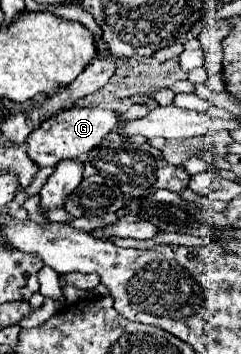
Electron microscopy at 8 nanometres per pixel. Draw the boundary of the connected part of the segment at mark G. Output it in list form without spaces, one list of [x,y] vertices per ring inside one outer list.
[[[73,107],[71,111],[65,111],[63,115],[57,115],[55,119],[43,123],[39,131],[31,131],[31,135],[27,137],[27,147],[29,147],[27,155],[39,167],[55,165],[63,159],[77,159],[89,153],[91,149],[99,147],[105,141],[107,133],[117,129],[117,123],[119,123],[119,113],[115,111],[101,107]]]

